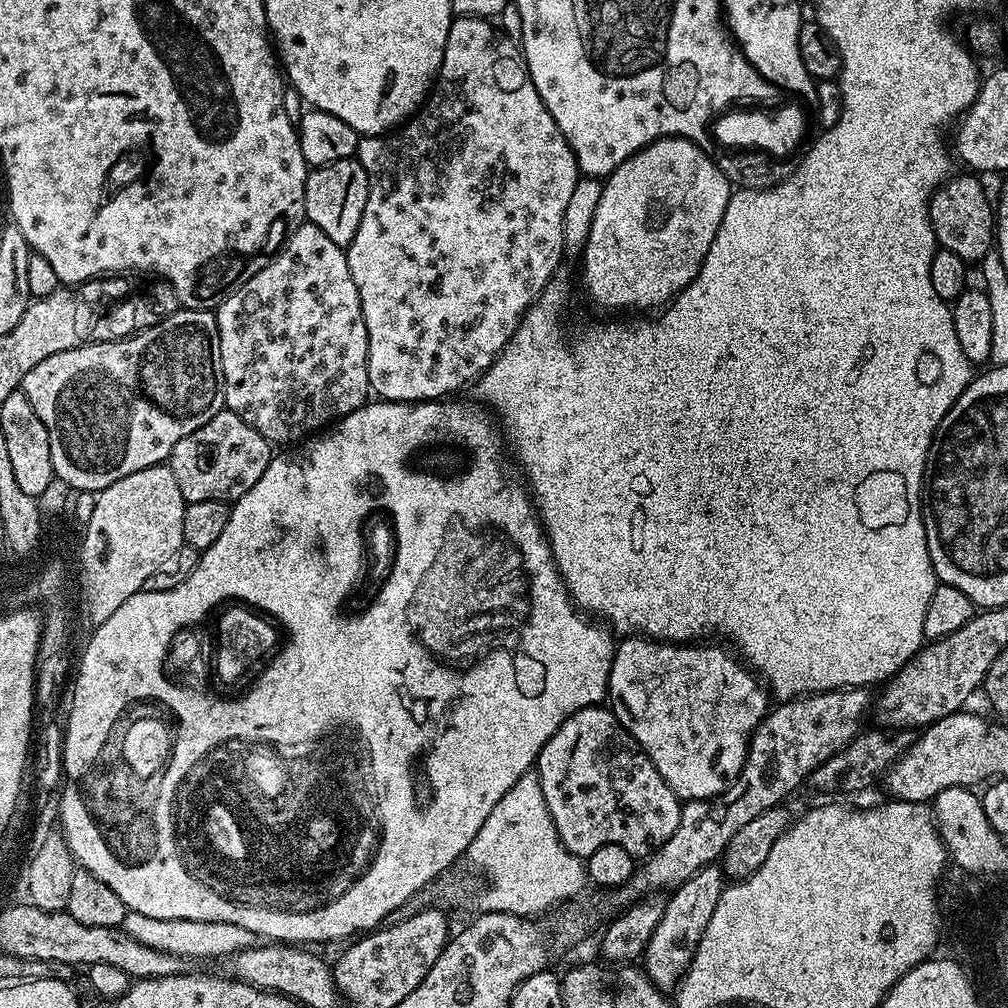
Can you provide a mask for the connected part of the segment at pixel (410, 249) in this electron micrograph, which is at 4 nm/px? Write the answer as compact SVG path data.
M456 16L450 26L450 34L446 38L446 50L442 58L442 66L440 73L436 75L434 87L428 94L427 100L424 101L422 107L403 125L402 130L392 130L387 134L379 136L364 136L361 139L358 149L358 159L360 164L366 170L368 175L368 201L366 202L366 210L362 210L362 222L358 222L358 234L354 234L354 238L346 245L348 253L348 265L350 266L350 274L354 278L354 286L358 286L358 298L362 302L362 318L366 322L366 334L368 335L368 386L373 393L376 392L381 401L395 402L398 404L411 404L413 402L427 402L430 400L440 400L448 398L451 392L459 390L463 384L471 385L477 378L483 376L487 368L499 356L501 350L510 342L510 338L514 334L514 330L518 330L520 320L526 314L526 310L533 302L537 300L544 287L547 286L549 280L557 275L556 267L560 264L560 259L566 256L564 247L564 219L566 218L566 206L570 203L570 194L574 194L574 186L582 179L580 167L576 164L574 154L570 150L570 146L566 142L566 138L562 134L562 130L558 130L558 126L554 122L554 118L550 114L550 110L546 110L546 106L542 102L542 98L538 94L538 90L534 86L534 82L528 73L528 64L524 60L524 53L504 35L499 27L491 19L482 16Z

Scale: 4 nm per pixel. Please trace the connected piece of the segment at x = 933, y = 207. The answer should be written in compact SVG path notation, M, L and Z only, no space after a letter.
M953 175L936 189L928 200L928 217L940 248L958 254L958 258L962 258L965 262L972 262L972 260L980 262L994 248L994 204L993 201L988 201L988 192L984 189L984 184L980 181L983 179L979 175L964 175L968 176Z

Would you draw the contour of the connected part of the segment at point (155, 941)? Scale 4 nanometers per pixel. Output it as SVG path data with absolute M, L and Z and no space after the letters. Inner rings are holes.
M129 912L124 917L122 925L124 932L130 934L142 946L148 946L154 950L162 950L166 954L174 954L181 958L192 960L220 960L237 956L242 950L257 947L258 938L250 930L245 930L243 926L234 926L230 922L190 922L186 918L146 918L146 914Z

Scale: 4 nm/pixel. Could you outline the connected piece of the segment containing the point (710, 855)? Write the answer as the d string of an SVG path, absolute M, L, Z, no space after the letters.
M838 688L834 692L813 692L807 696L798 696L794 700L785 700L777 703L769 711L760 725L752 731L752 737L748 740L748 753L746 762L742 766L739 776L731 781L727 792L714 800L689 800L680 809L680 821L678 830L670 834L670 838L661 848L647 857L635 869L635 875L630 881L630 888L636 894L651 894L661 890L675 890L682 882L686 882L698 870L702 870L707 864L717 863L723 857L726 846L746 822L758 818L766 810L783 805L784 799L799 786L807 781L812 772L822 762L829 760L835 752L840 752L856 736L860 735L864 720L864 711L869 711L869 689L863 688Z

